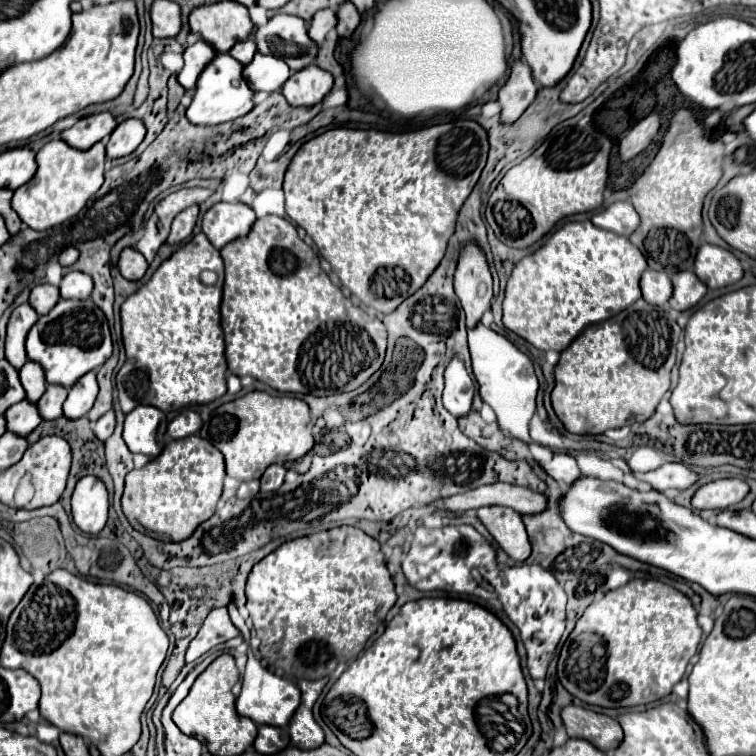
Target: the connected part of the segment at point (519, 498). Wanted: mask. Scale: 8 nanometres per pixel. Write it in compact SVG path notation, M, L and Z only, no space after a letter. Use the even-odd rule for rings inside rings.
M492 483L492 485L482 485L472 491L448 497L442 501L442 505L448 511L468 511L468 509L478 509L484 505L506 505L516 509L522 515L546 511L548 509L548 497L544 493L532 491L528 487L512 485L512 483Z

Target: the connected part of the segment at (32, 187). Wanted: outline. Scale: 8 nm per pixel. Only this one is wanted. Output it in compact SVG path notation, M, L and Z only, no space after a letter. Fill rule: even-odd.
M50 141L38 151L36 161L36 175L28 183L18 187L18 191L14 191L12 207L20 215L24 225L36 231L44 231L74 217L86 205L86 201L100 189L100 185L104 183L106 145L104 141L98 141L94 147L80 151L72 149L64 141Z

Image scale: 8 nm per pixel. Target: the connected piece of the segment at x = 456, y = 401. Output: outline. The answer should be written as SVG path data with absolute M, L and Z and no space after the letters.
M454 357L450 365L446 367L446 387L442 395L444 407L454 415L454 417L464 417L468 415L472 407L472 397L474 397L474 383L462 363L460 357Z

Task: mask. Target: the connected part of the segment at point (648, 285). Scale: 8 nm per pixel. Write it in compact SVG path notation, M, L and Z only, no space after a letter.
M646 269L642 279L640 279L640 289L642 289L642 297L646 301L650 301L650 305L666 305L670 301L672 295L672 281L666 273L654 271L654 269Z

